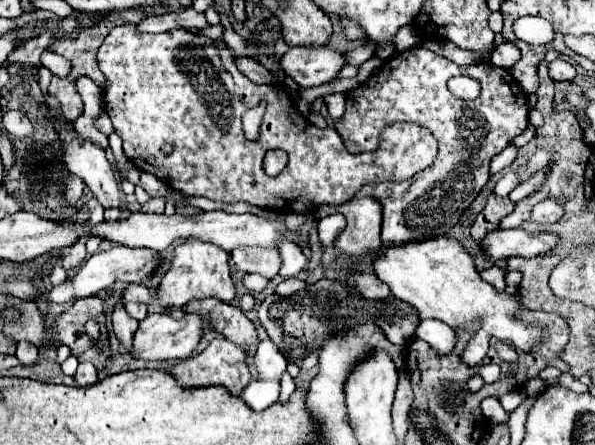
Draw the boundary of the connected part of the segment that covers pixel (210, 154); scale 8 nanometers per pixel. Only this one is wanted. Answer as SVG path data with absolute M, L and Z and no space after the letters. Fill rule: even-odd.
M132 23L114 27L110 35L104 39L102 47L98 49L98 67L108 79L108 85L102 95L102 105L114 125L114 131L120 135L124 143L126 157L140 171L154 173L170 189L180 191L188 197L206 197L222 203L246 201L280 213L288 211L290 193L314 193L312 199L324 199L324 203L342 205L350 201L362 185L370 181L378 183L410 179L414 173L426 169L438 153L436 139L426 127L400 121L384 129L378 149L370 153L350 155L340 135L332 127L326 127L324 131L308 123L302 115L296 113L294 105L282 89L254 85L250 79L246 79L238 71L236 61L232 59L230 49L224 43L212 41L208 37L184 29L156 35L140 35L136 31L136 25ZM262 99L266 101L262 135L258 141L248 141L242 131L242 113L246 109L256 107ZM166 143L174 145L172 155L162 153L162 145ZM270 149L284 149L290 157L286 169L278 177L268 177L262 169L264 155Z

